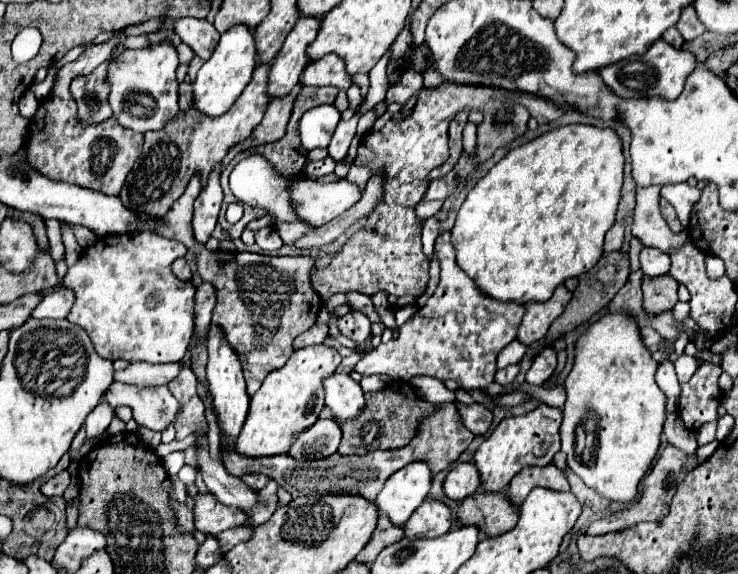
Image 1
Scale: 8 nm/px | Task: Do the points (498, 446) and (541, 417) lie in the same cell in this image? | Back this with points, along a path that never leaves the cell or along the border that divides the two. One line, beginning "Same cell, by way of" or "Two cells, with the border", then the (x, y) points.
Same cell, by way of (514, 438)

